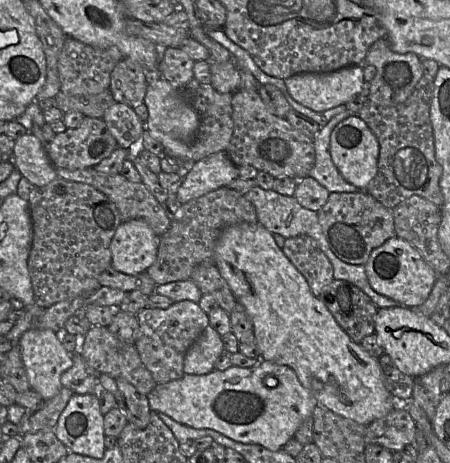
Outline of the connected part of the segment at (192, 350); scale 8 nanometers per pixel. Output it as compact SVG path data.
M209 325L187 351L184 358L184 373L205 375L212 372L223 352L222 336Z

